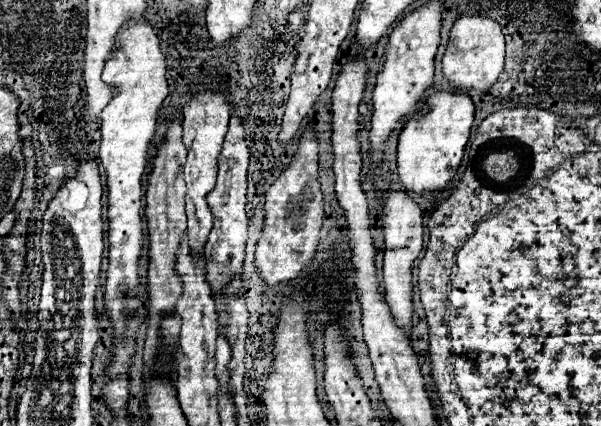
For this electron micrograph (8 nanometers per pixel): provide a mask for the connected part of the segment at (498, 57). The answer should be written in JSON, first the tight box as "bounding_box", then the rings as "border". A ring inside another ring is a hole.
{"bounding_box":[442,16,504,92],"border":[[[460,16],[446,44],[446,52],[442,58],[442,70],[454,90],[470,92],[488,92],[488,88],[498,80],[504,68],[504,34],[496,20],[486,16]]]}

